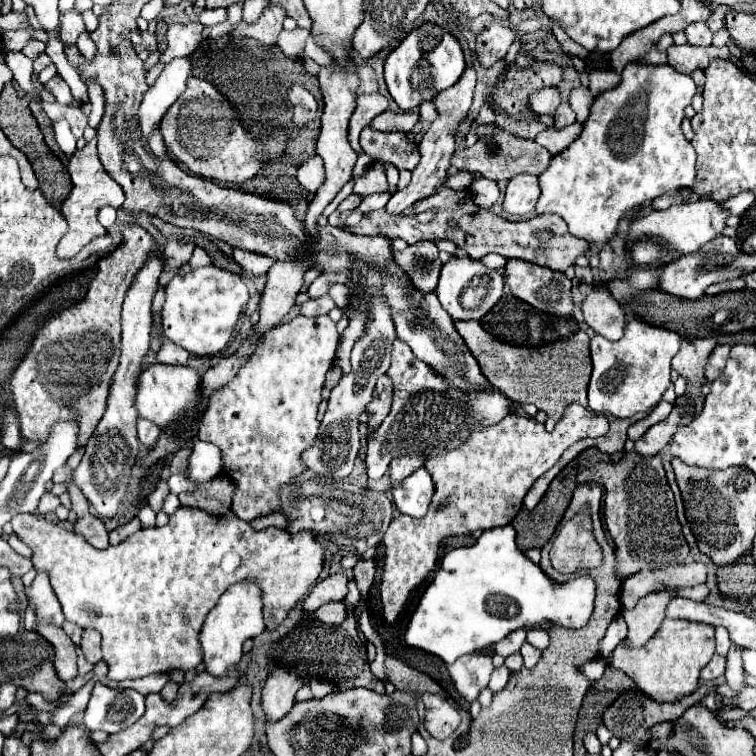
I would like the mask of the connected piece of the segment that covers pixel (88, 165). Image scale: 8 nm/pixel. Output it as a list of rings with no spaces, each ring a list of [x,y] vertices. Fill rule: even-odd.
[[[95,138],[91,142],[87,142],[85,148],[77,148],[75,150],[75,154],[69,160],[69,168],[67,170],[69,170],[73,188],[71,188],[69,196],[63,200],[63,204],[61,204],[61,214],[63,214],[63,218],[69,224],[67,234],[57,244],[57,256],[63,258],[63,260],[73,258],[95,236],[107,234],[107,230],[97,222],[97,212],[103,206],[119,208],[123,204],[123,200],[125,200],[125,194],[123,194],[121,186],[101,166],[101,160],[99,160],[97,148],[95,148]]]

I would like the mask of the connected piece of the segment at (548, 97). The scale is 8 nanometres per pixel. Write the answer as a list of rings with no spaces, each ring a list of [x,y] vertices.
[[[545,88],[545,90],[539,90],[539,92],[533,94],[533,98],[531,98],[531,108],[533,108],[537,114],[549,114],[549,116],[555,116],[559,104],[561,104],[561,98],[559,98],[557,88]]]

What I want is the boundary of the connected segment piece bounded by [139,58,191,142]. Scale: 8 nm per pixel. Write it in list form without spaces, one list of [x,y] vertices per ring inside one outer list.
[[[175,58],[163,68],[163,72],[155,80],[155,84],[145,92],[145,98],[143,98],[141,110],[139,110],[139,122],[141,122],[145,142],[147,142],[147,136],[151,134],[151,130],[159,126],[159,122],[161,122],[163,114],[169,110],[169,106],[185,90],[189,76],[191,76],[191,60]]]

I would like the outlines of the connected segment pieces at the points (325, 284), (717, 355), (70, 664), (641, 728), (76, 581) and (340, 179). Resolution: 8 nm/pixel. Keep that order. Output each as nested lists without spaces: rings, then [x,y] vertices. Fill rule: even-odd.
[[[327,272],[327,274],[321,274],[321,276],[309,286],[309,296],[311,296],[311,298],[325,296],[333,284],[347,284],[347,282],[349,282],[349,274],[347,274],[347,272]]]
[[[717,346],[713,350],[713,354],[711,354],[709,362],[707,362],[707,368],[705,368],[705,376],[707,376],[709,382],[713,382],[723,372],[725,362],[729,358],[729,350],[731,350],[731,346]]]
[[[37,626],[35,628],[55,650],[55,672],[67,682],[77,676],[77,646],[59,626]]]
[[[703,684],[697,692],[693,692],[691,696],[685,696],[681,698],[679,702],[673,702],[673,704],[659,704],[659,702],[653,702],[649,696],[641,694],[641,692],[625,692],[621,694],[607,710],[605,710],[605,716],[603,716],[603,722],[605,726],[619,738],[619,740],[639,740],[641,748],[645,748],[649,744],[649,738],[647,738],[647,732],[653,724],[657,722],[671,722],[675,718],[681,718],[681,714],[695,706],[707,692],[711,690],[711,684]]]
[[[179,506],[163,528],[141,528],[127,540],[105,550],[97,550],[83,536],[35,514],[17,514],[13,532],[25,542],[33,556],[33,568],[47,572],[53,592],[63,608],[65,620],[81,628],[95,628],[102,636],[102,659],[109,666],[111,680],[135,680],[149,674],[167,674],[171,670],[193,670],[201,660],[199,632],[207,612],[217,604],[227,586],[253,580],[263,590],[263,618],[267,630],[275,630],[307,590],[317,582],[325,562],[325,542],[311,530],[291,534],[279,528],[253,530],[249,522],[237,516],[211,516],[199,508]]]
[[[333,62],[333,70],[321,68],[321,72],[319,72],[319,84],[321,84],[325,106],[323,106],[321,130],[319,130],[319,138],[317,138],[317,154],[325,160],[327,178],[325,178],[323,186],[315,192],[315,198],[309,202],[309,208],[307,208],[307,214],[305,214],[305,220],[303,220],[305,234],[311,240],[317,240],[319,238],[319,234],[317,234],[317,220],[323,214],[325,206],[353,178],[353,166],[357,162],[357,154],[349,146],[349,140],[347,140],[347,126],[349,126],[349,118],[353,114],[353,106],[355,106],[355,100],[357,100],[357,92],[355,90],[359,86],[359,80],[357,80],[357,74],[355,74],[355,64],[349,62],[347,68],[339,68]]]

